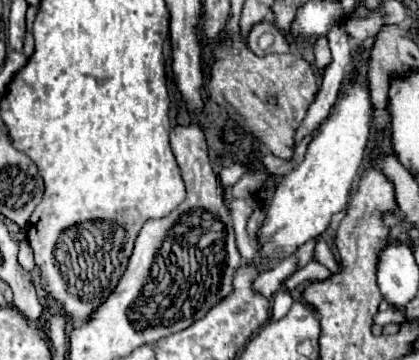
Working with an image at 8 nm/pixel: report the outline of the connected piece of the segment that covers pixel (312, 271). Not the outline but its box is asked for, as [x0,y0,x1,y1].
[282,262,330,290]

